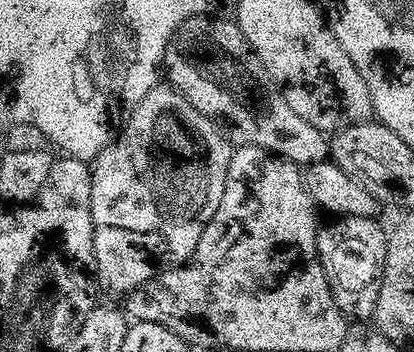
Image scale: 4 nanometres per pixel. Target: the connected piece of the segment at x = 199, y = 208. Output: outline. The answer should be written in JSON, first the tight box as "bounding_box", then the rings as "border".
{"bounding_box":[90,83,232,295],"border":[[[170,83],[154,85],[145,99],[126,114],[115,140],[90,162],[95,279],[102,292],[104,289],[120,295],[132,293],[158,273],[189,260],[197,247],[197,239],[201,239],[201,231],[205,231],[209,219],[213,219],[213,211],[217,211],[217,203],[221,203],[232,152],[227,134],[201,115]]]}

